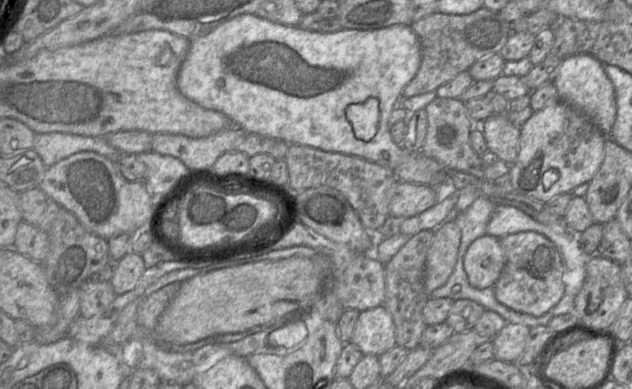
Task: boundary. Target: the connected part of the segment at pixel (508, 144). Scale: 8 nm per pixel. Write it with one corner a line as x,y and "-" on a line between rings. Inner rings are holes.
493,114
479,126
489,151
509,165
520,151
520,129
515,127
506,114

